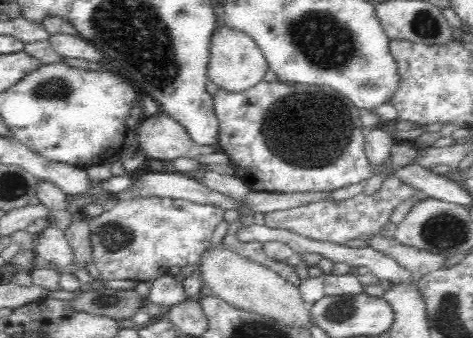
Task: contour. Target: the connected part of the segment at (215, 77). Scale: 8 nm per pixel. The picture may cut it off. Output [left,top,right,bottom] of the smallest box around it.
[207,25,267,92]

